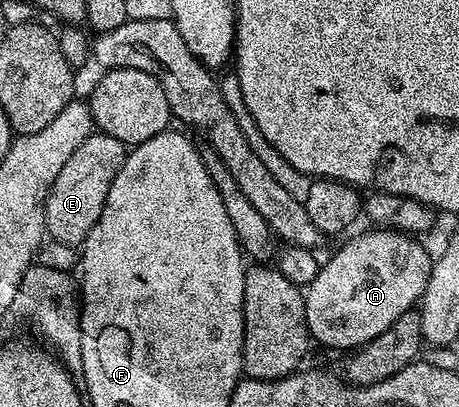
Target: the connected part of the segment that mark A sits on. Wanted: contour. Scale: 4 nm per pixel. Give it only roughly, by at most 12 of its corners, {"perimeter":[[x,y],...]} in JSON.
{"perimeter":[[403,231],[344,243],[304,291],[309,336],[348,351],[424,298]]}

